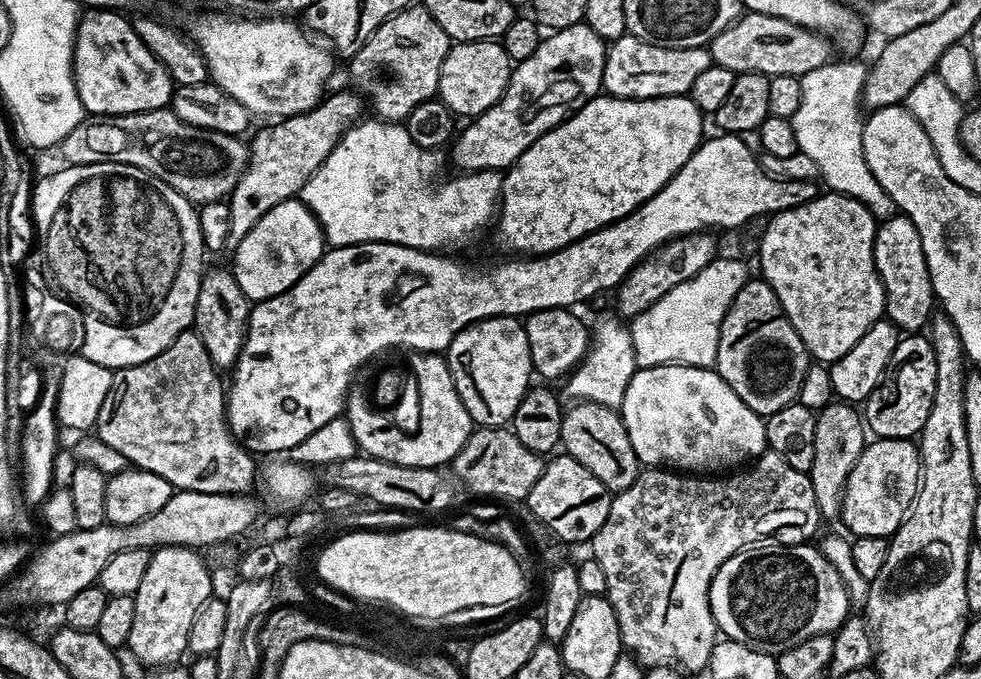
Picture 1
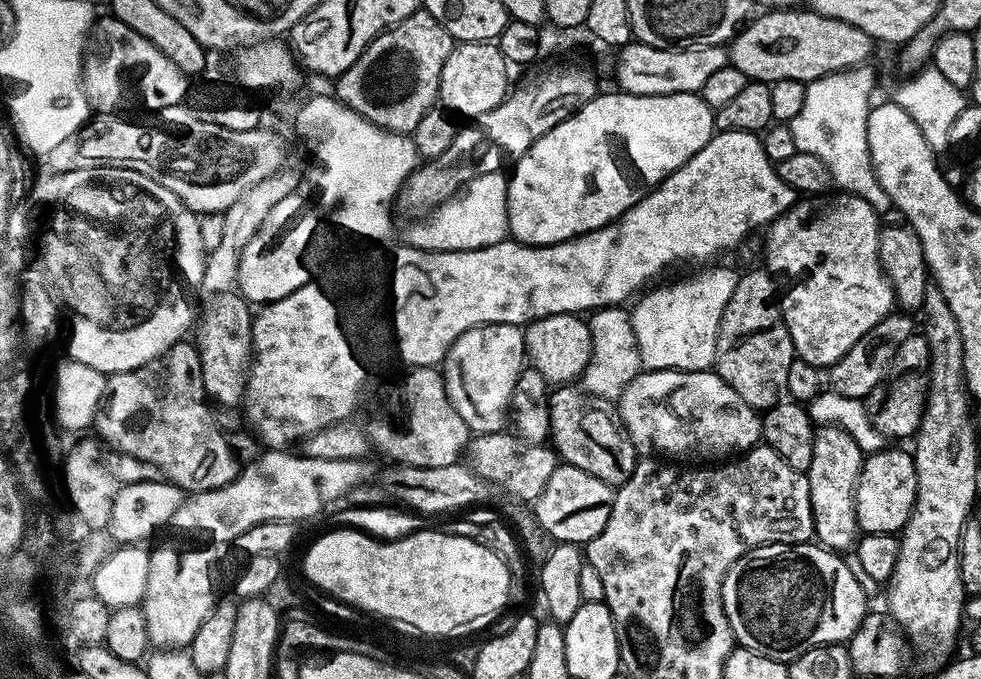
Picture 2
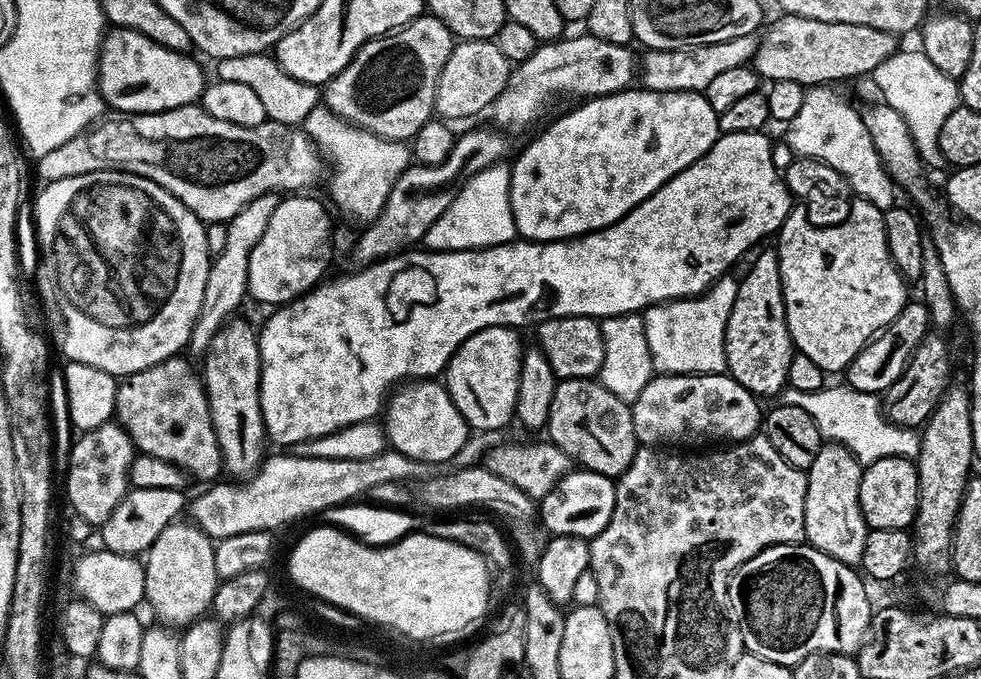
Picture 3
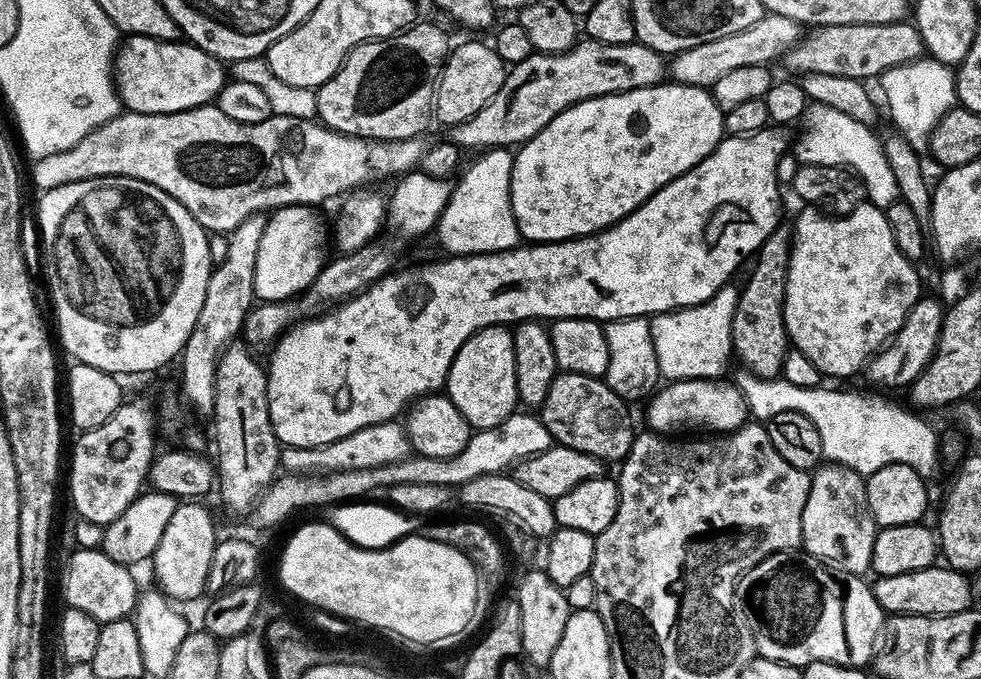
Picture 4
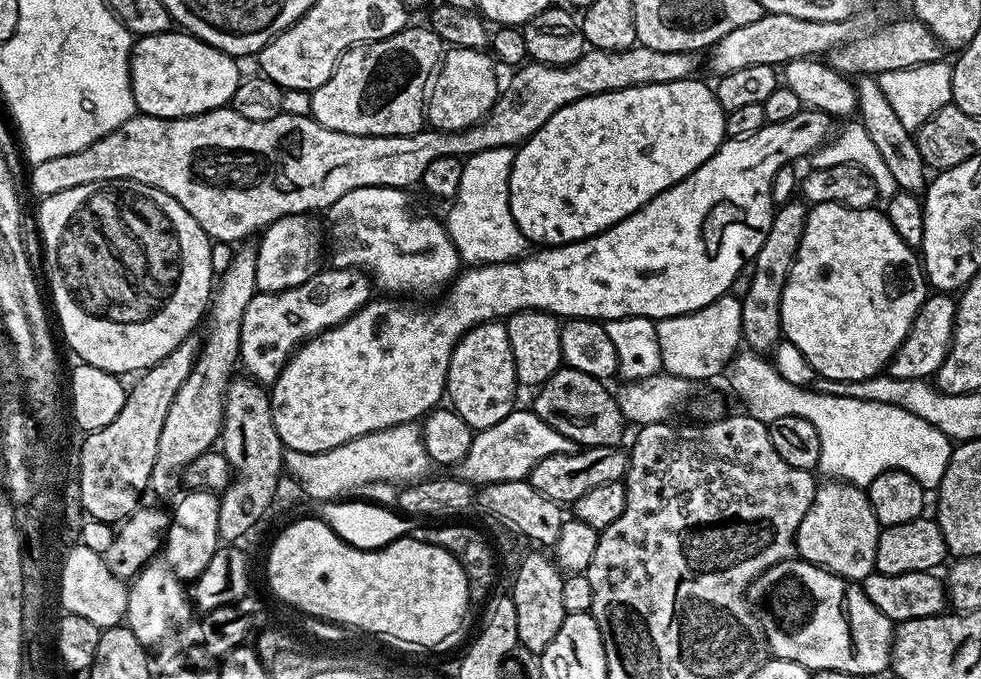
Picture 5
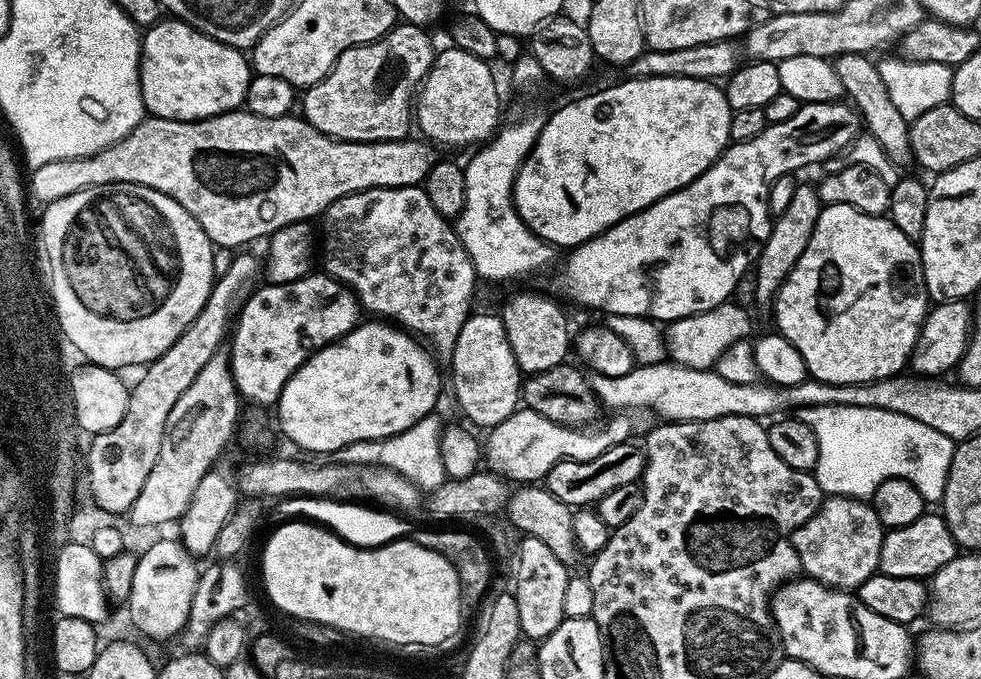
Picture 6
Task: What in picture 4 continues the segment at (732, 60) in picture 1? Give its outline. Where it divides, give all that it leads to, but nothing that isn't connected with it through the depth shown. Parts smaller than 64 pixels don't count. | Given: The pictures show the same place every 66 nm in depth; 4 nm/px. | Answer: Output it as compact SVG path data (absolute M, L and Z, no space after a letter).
M907 19L889 24L847 24L822 26L801 35L795 44L783 53L782 61L792 74L834 74L838 78L854 78L861 82L879 78L886 70L925 55L924 43L915 23Z

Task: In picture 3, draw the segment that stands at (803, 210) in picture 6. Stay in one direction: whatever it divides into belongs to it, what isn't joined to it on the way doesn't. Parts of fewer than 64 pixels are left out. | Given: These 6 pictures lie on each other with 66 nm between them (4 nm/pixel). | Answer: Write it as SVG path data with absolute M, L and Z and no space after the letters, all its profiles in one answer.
M775 251L759 252L752 269L739 277L734 310L726 322L726 372L757 398L779 397L788 383L794 345L786 326L780 260Z

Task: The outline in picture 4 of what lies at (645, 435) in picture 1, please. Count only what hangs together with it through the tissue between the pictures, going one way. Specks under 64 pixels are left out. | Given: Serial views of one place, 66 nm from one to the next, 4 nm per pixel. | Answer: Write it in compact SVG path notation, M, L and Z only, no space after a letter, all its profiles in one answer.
M727 379L673 380L665 383L647 401L648 424L653 432L661 434L688 434L691 428L704 428L708 434L723 434L738 430L749 423L748 403L742 390Z

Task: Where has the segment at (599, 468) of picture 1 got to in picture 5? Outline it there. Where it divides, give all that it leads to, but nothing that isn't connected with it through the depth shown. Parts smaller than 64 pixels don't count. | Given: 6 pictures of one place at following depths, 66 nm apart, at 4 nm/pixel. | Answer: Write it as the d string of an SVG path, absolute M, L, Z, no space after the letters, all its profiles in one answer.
M562 366L550 379L540 385L535 393L535 396L537 395L536 401L530 404L530 408L550 426L554 426L554 430L558 430L558 434L570 438L578 446L584 448L614 448L621 443L620 439L624 436L626 421L622 410L619 409L615 395L610 390L608 393L608 387L609 385L605 381L594 378L590 374L582 374L582 370Z

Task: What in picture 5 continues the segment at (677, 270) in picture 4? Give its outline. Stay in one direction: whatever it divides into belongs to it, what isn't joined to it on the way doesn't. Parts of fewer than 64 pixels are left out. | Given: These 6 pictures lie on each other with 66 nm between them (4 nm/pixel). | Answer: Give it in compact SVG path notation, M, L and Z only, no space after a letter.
M801 110L798 114L794 114L794 118L789 118L786 122L778 122L777 124L765 123L764 127L754 134L725 139L718 151L709 160L702 162L702 166L698 166L698 170L694 170L689 176L682 178L682 182L662 190L662 194L658 194L653 200L648 200L634 214L622 218L618 223L612 224L605 232L600 232L597 236L591 236L585 240L575 240L572 244L544 246L536 250L533 256L525 254L517 259L507 260L501 264L477 264L465 267L447 289L446 295L443 297L443 299L445 298L444 304L430 309L429 312L423 312L420 308L416 308L411 312L406 305L399 304L396 301L399 299L396 298L380 298L384 300L373 298L369 300L349 320L344 321L337 328L330 328L327 332L321 332L320 335L313 336L305 344L301 344L293 352L291 358L285 362L284 369L280 371L278 378L270 386L274 430L278 430L278 438L287 450L321 452L322 450L330 450L334 446L342 446L342 442L353 440L367 432L382 430L383 428L398 426L399 424L411 424L427 417L428 413L433 411L445 399L450 358L459 340L470 329L477 328L479 324L500 322L527 308L537 308L543 312L550 312L557 318L607 322L609 320L617 320L618 318L626 318L627 316L645 316L654 321L665 320L671 316L690 314L694 310L702 310L706 306L710 306L719 296L729 295L731 288L728 287L739 278L740 271L743 268L745 271L749 267L750 262L755 260L758 250L762 250L762 242L766 242L766 234L772 225L772 213L774 211L772 203L772 179L774 174L778 170L782 170L782 166L796 162L799 156L804 156L804 158L811 157L813 151L821 148L829 137L833 135L834 127L832 128L832 124L834 124L833 117L828 116L824 112Z

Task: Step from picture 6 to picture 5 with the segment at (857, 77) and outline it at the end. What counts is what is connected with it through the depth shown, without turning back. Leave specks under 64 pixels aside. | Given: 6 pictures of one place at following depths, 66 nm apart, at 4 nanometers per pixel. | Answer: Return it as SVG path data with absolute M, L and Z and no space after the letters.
M861 76L855 81L855 86L859 123L864 125L866 134L870 134L874 141L874 147L882 154L897 189L901 192L923 193L926 188L926 165L922 154L918 154L914 133L906 130L906 126L902 126L902 121L895 116L890 102L886 102L886 94L882 94L882 86L876 76Z

